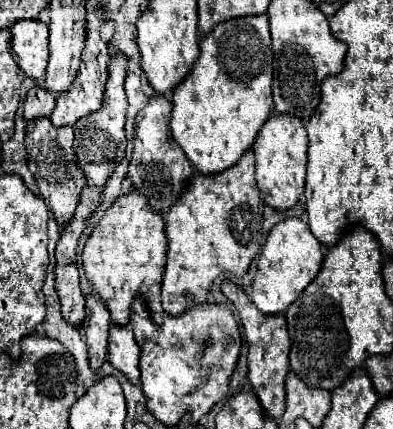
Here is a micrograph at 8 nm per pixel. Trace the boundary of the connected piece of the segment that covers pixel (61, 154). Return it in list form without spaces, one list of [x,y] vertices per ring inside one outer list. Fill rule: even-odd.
[[[41,119],[41,123],[31,123],[31,127],[27,127],[25,147],[27,147],[27,167],[37,181],[39,195],[49,205],[49,211],[53,213],[57,225],[65,227],[75,215],[81,191],[87,187],[87,179],[79,169],[73,153],[73,129],[71,127],[55,129],[51,127],[49,119]]]

